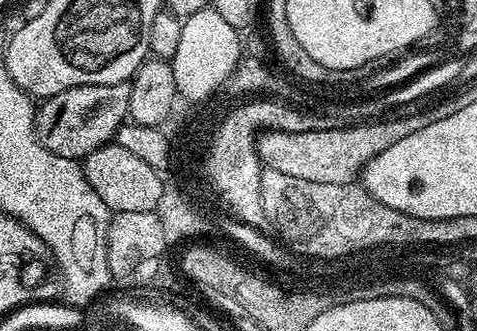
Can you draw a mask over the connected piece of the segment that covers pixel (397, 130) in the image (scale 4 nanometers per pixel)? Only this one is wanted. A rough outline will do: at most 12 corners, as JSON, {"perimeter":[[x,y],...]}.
{"perimeter":[[456,101],[402,123],[264,132],[263,168],[349,184],[393,142],[453,114]]}

